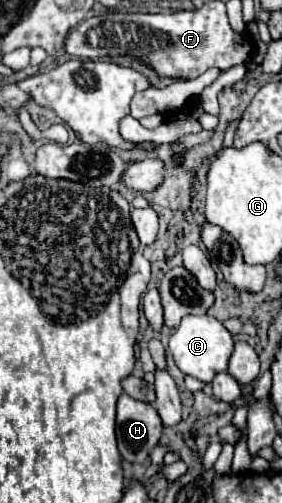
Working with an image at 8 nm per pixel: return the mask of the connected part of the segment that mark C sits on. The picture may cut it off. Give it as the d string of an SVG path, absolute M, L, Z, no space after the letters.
M209 314L185 316L179 328L171 334L167 350L173 354L173 360L183 374L193 376L201 382L211 382L215 374L227 370L227 362L233 352L233 336L217 318Z

